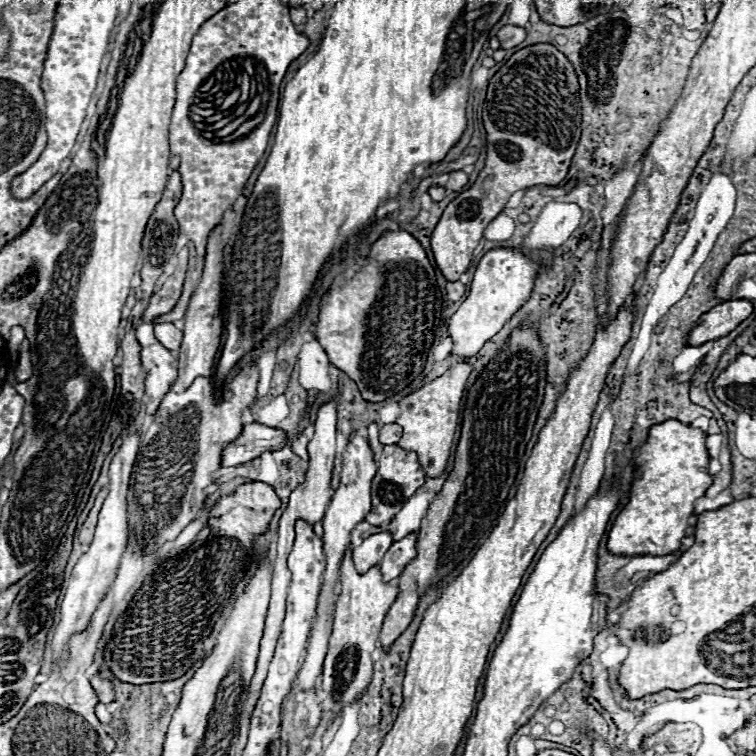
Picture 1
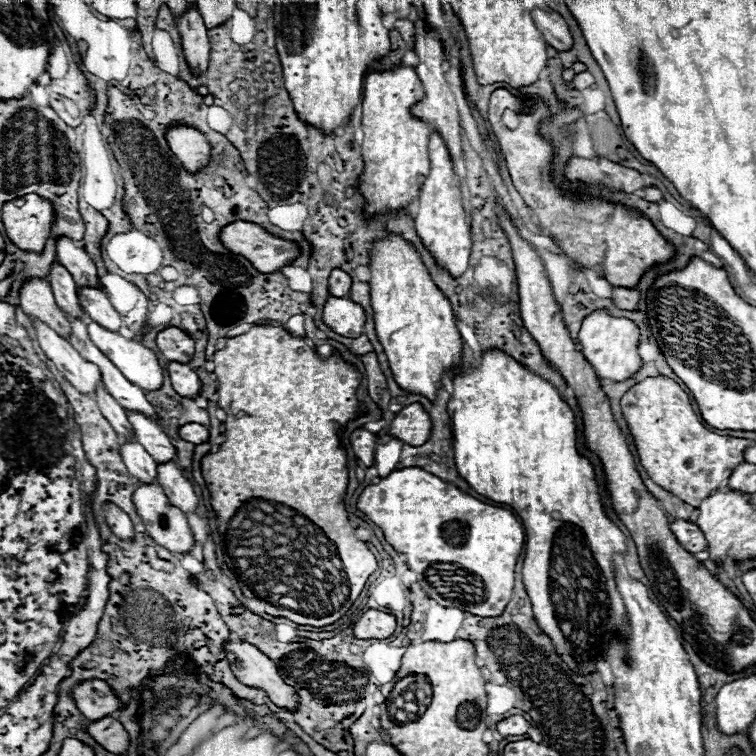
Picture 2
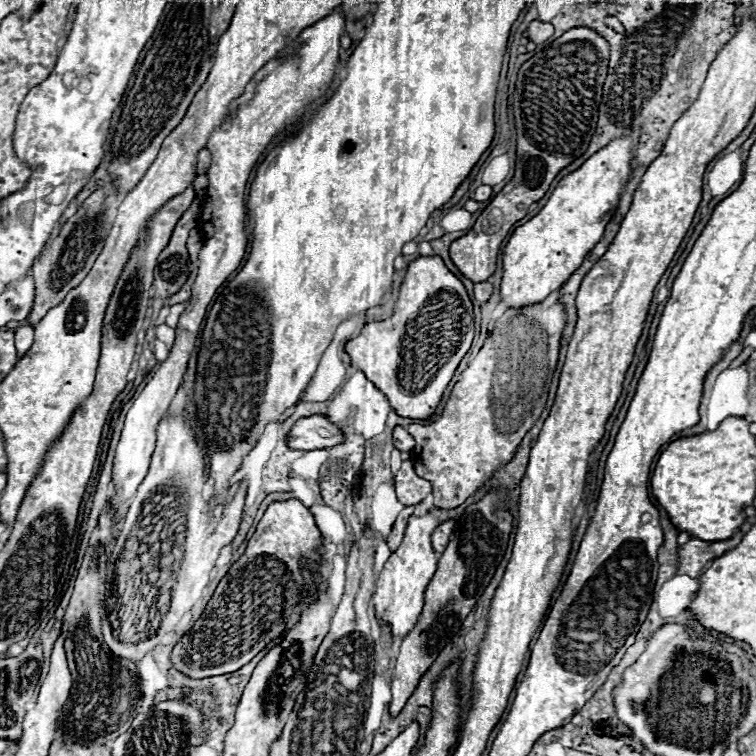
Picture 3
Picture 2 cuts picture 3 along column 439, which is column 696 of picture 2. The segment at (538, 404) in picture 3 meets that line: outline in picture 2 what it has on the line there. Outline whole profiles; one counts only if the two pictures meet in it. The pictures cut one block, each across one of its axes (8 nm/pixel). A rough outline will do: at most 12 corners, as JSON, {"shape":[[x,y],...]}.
{"shape":[[668,378],[620,408],[648,476],[694,508],[744,462]]}

